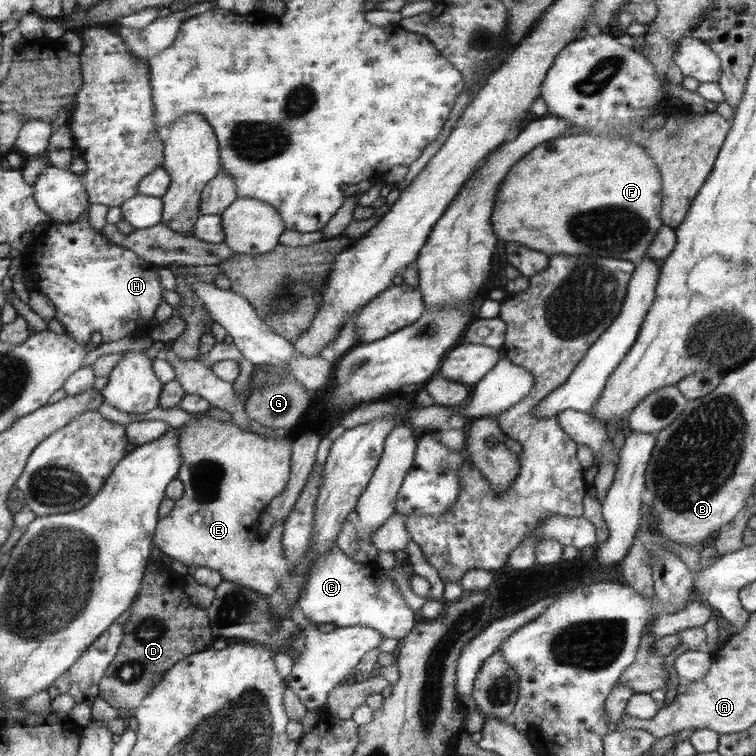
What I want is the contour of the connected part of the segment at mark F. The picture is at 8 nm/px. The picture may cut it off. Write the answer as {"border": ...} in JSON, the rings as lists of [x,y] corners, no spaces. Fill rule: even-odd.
{"border":[[[577,134],[566,135],[564,138],[552,139],[547,143],[541,144],[527,156],[523,156],[518,163],[515,163],[511,171],[505,176],[502,184],[499,185],[499,208],[495,208],[495,216],[490,216],[493,224],[495,220],[495,236],[505,242],[519,242],[523,248],[541,252],[541,254],[595,254],[601,258],[613,258],[617,260],[630,261],[634,266],[639,264],[645,257],[645,251],[649,244],[653,242],[658,228],[662,225],[662,178],[659,168],[656,167],[654,160],[645,152],[641,145],[634,142],[634,138],[623,140],[623,138],[613,138],[609,135]]]}

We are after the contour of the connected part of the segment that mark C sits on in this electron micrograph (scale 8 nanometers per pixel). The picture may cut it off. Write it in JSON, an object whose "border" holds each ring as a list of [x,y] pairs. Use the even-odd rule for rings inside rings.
{"border":[[[335,543],[312,560],[300,590],[297,606],[313,626],[322,623],[333,624],[336,628],[363,626],[373,628],[383,638],[399,641],[415,625],[415,612],[405,604],[394,580],[375,565],[363,564],[347,557]]]}

